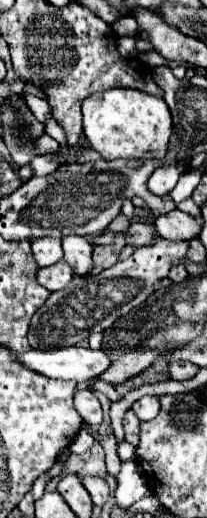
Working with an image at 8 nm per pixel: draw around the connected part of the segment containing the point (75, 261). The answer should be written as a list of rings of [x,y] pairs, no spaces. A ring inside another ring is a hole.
[[[79,235],[63,237],[63,251],[65,251],[67,263],[75,269],[77,275],[87,275],[87,271],[91,271],[93,245],[85,237],[79,237]]]

